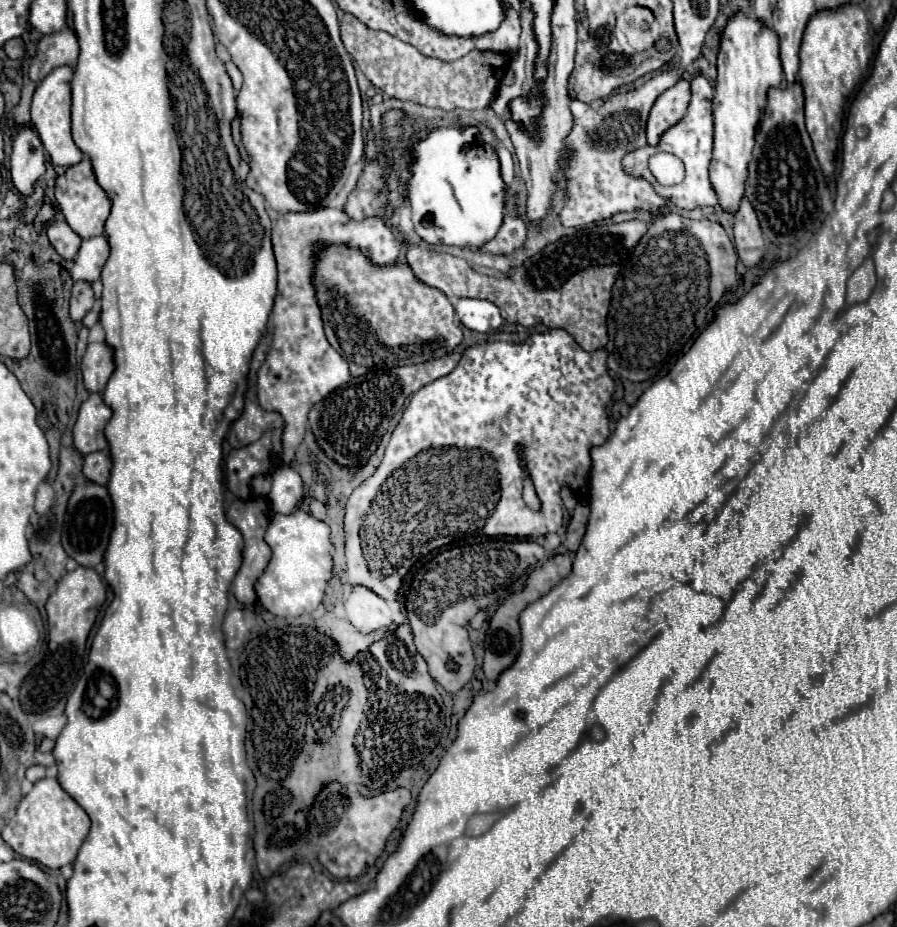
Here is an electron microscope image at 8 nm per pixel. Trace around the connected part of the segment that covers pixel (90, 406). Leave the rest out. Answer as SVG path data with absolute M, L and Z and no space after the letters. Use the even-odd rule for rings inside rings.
M91 394L79 410L77 422L73 426L73 440L75 440L75 448L87 456L91 452L99 452L99 450L107 450L107 438L105 438L105 426L111 418L113 410L103 402L101 394Z

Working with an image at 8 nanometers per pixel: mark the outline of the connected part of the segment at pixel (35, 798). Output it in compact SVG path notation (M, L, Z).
M43 778L35 782L33 790L21 800L17 816L3 828L3 840L27 860L47 868L61 868L73 864L89 828L91 820L87 812L59 786L57 778Z

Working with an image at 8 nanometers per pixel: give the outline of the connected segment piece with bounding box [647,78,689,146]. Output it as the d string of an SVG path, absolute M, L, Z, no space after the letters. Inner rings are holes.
M679 80L675 86L667 88L653 104L647 120L647 142L651 146L657 146L659 136L681 120L689 104L689 82Z

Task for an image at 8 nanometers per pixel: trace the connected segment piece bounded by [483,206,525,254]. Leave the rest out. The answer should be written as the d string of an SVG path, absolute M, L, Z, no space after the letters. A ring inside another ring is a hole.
M509 206L499 234L491 242L487 242L483 250L491 254L511 254L515 248L523 246L523 242L525 242L525 224L515 216L513 206Z

